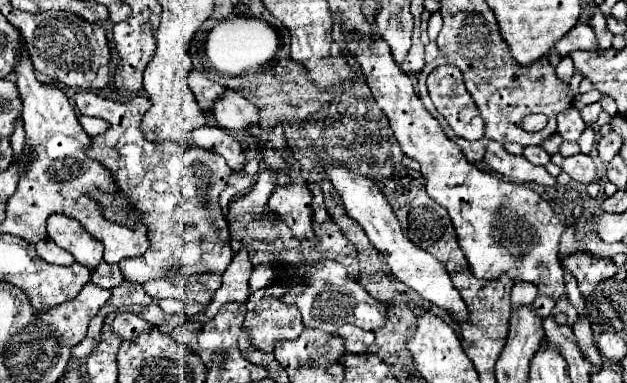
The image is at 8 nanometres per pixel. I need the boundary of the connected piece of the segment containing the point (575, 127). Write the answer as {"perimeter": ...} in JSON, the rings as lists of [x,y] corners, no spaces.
{"perimeter":[[[568,108],[557,115],[557,133],[564,140],[577,142],[586,128],[588,126],[576,108]]]}

